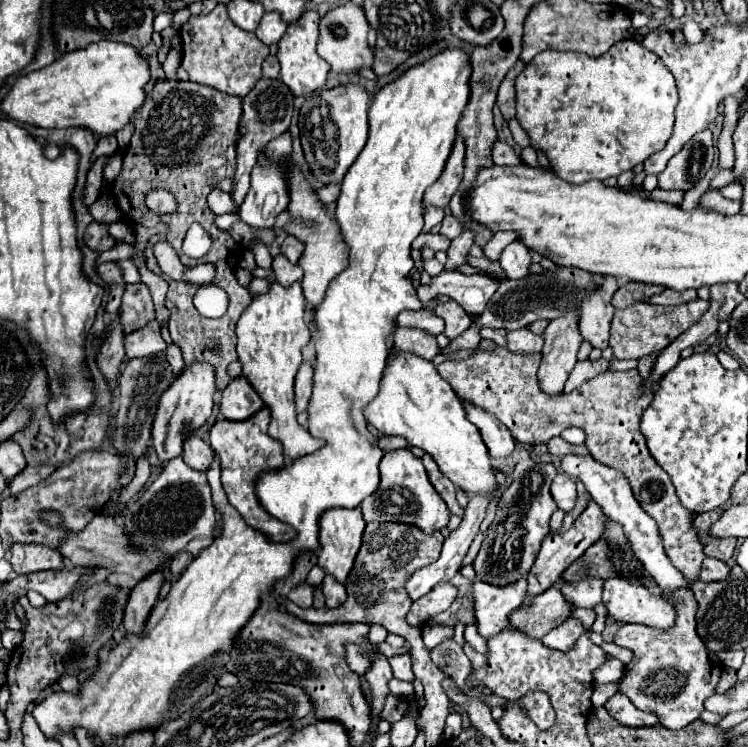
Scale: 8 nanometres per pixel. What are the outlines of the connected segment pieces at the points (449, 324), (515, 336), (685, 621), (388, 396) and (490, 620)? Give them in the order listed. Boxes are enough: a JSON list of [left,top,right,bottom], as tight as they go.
[[424,301,470,339],[506,327,544,357],[614,589,722,729],[364,355,516,503],[474,573,528,639]]

